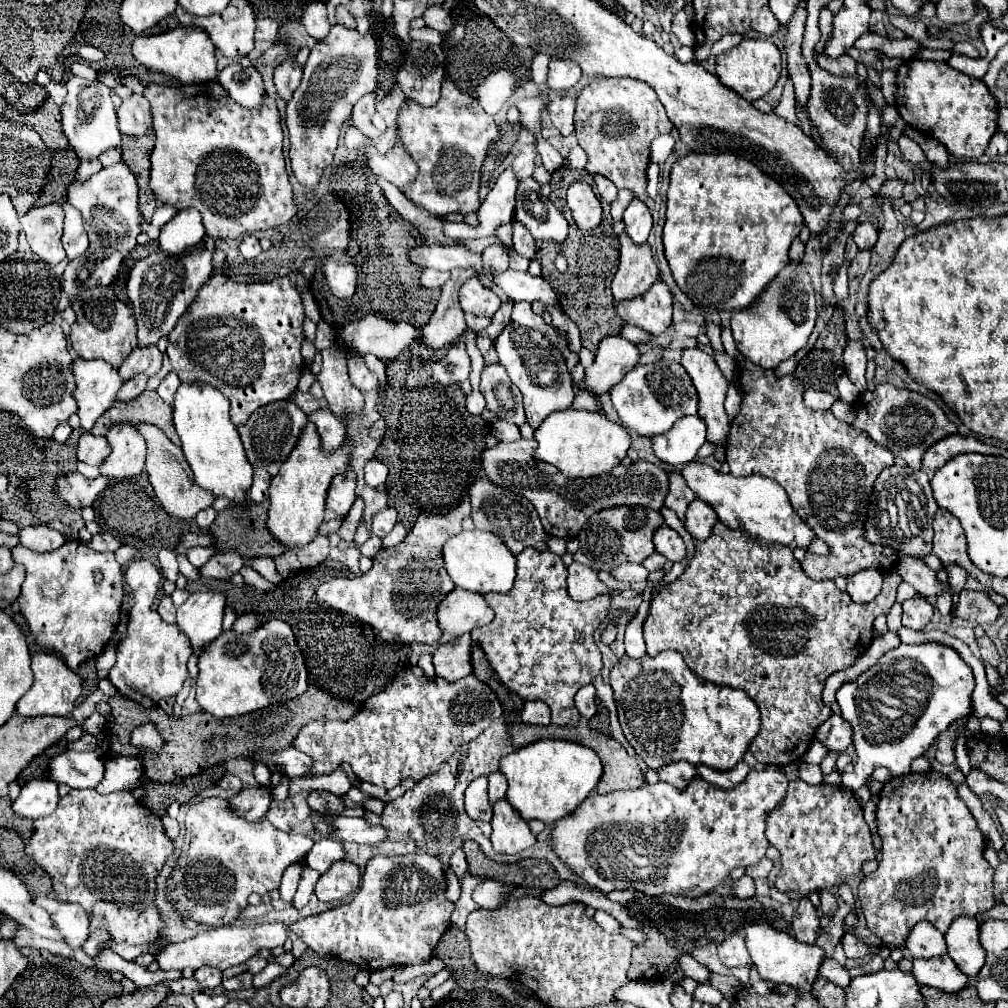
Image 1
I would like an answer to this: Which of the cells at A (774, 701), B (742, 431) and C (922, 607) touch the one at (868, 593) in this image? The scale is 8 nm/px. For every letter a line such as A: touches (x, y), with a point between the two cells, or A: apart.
A: touches (870, 600)
B: touches (865, 569)
C: apart

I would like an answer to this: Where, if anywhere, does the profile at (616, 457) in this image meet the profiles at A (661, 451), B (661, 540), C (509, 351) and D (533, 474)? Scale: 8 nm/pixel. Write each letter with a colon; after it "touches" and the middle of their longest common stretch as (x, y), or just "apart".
A: apart
B: apart
C: touches (549, 414)
D: touches (561, 471)

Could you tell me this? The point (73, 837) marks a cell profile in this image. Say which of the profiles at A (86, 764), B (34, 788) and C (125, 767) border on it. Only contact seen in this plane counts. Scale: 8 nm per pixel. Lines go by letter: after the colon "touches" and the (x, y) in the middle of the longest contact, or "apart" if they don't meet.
A: touches (82, 788)
B: touches (49, 814)
C: touches (110, 792)

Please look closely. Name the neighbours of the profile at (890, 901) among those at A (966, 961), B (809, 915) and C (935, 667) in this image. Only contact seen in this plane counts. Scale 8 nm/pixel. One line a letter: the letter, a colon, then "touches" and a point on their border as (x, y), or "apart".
A: touches (958, 916)
B: apart
C: touches (900, 775)

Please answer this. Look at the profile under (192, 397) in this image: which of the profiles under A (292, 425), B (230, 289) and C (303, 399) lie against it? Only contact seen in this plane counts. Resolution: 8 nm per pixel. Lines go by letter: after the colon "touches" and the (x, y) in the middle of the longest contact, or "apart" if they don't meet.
A: touches (243, 447)
B: touches (217, 390)
C: apart

